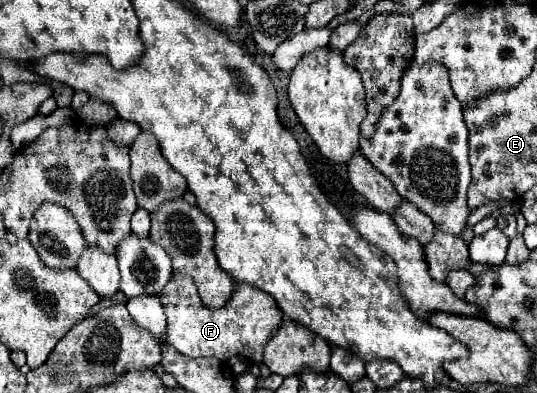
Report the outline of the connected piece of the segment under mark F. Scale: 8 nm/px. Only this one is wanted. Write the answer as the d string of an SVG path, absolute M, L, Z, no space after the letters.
M174 273L158 297L168 319L164 341L188 357L218 357L220 361L228 361L236 355L250 363L262 363L264 345L272 335L272 329L282 321L276 301L262 289L244 283L236 283L230 301L218 309L202 305L200 297L196 297L194 281L184 273Z

